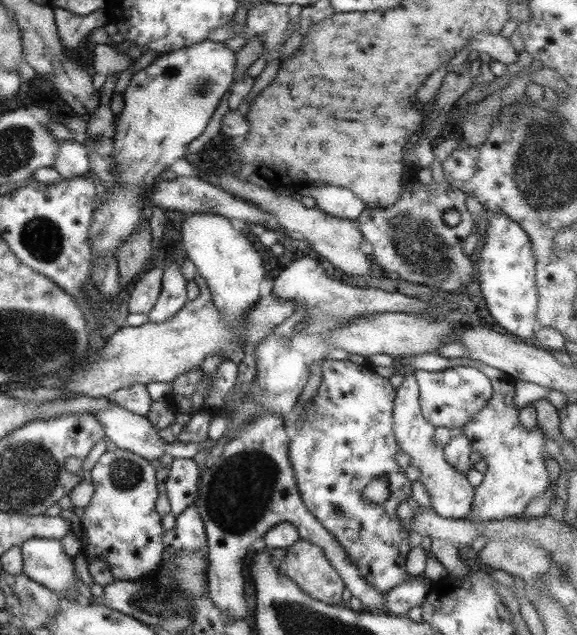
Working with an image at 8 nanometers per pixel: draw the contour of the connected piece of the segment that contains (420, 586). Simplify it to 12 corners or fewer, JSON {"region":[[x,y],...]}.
{"region":[[410,578],[385,593],[383,608],[407,616],[424,603],[433,582]]}

